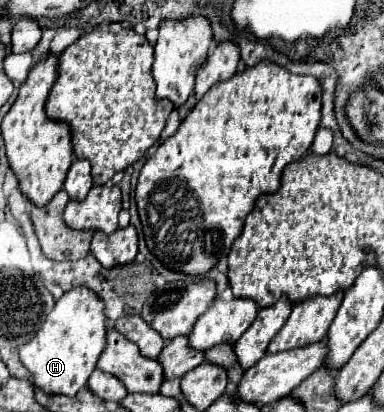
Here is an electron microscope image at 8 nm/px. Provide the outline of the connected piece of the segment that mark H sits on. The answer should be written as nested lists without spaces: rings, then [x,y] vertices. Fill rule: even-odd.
[[[77,287],[63,293],[37,335],[19,347],[21,363],[31,371],[33,385],[47,395],[77,395],[77,391],[87,385],[105,347],[105,319],[103,301],[91,289]]]

